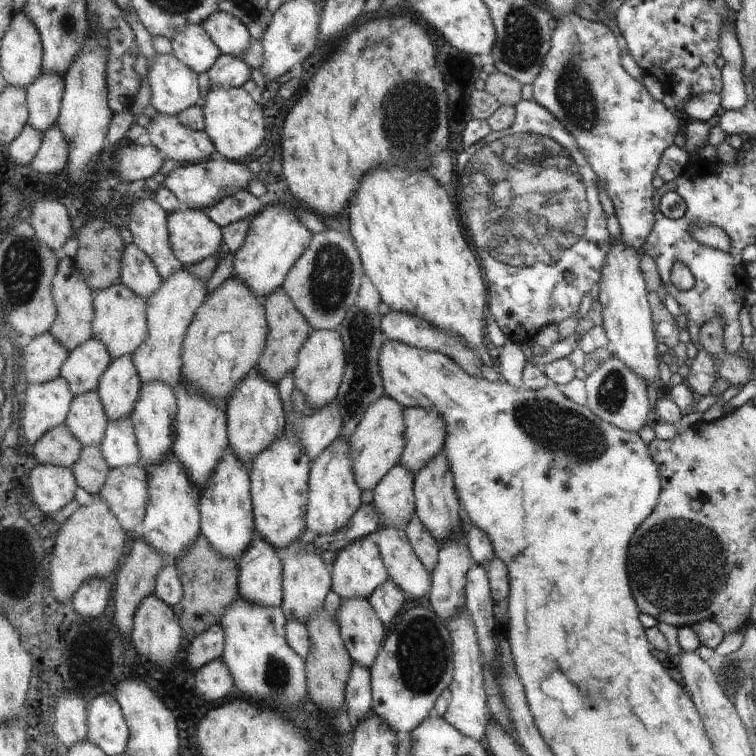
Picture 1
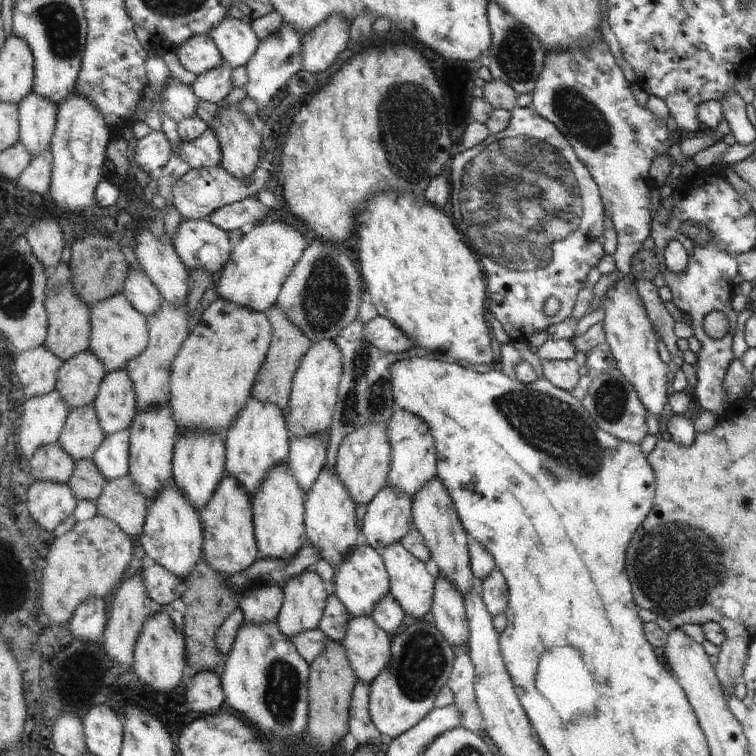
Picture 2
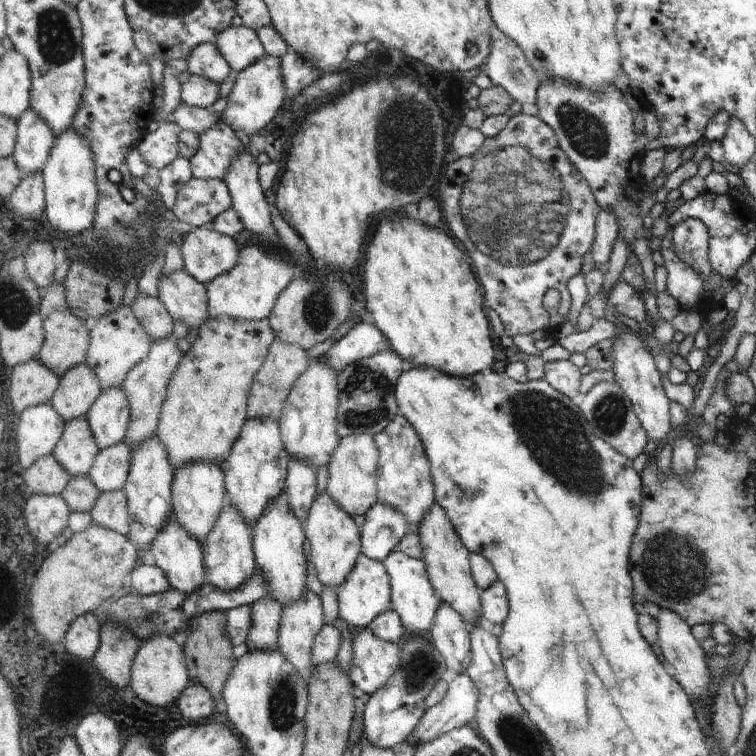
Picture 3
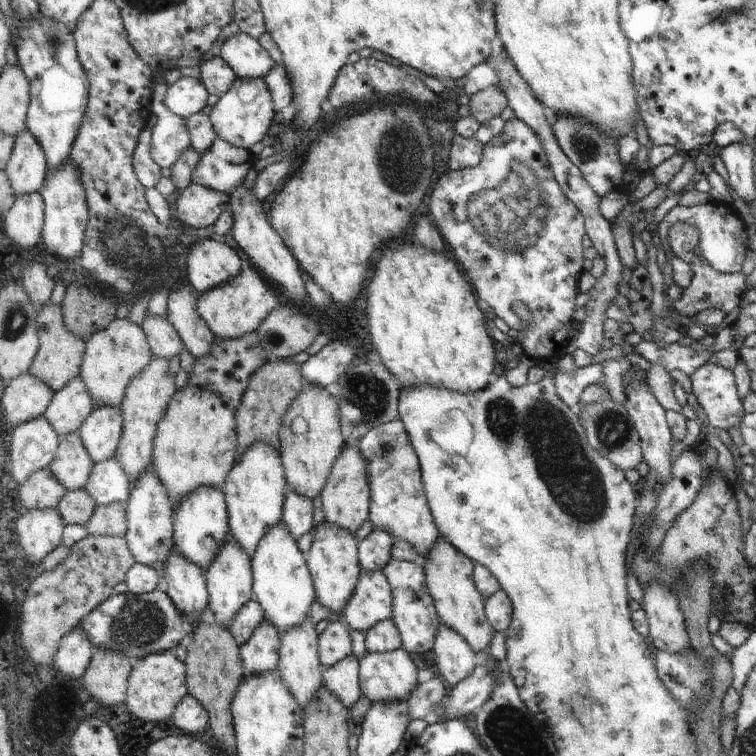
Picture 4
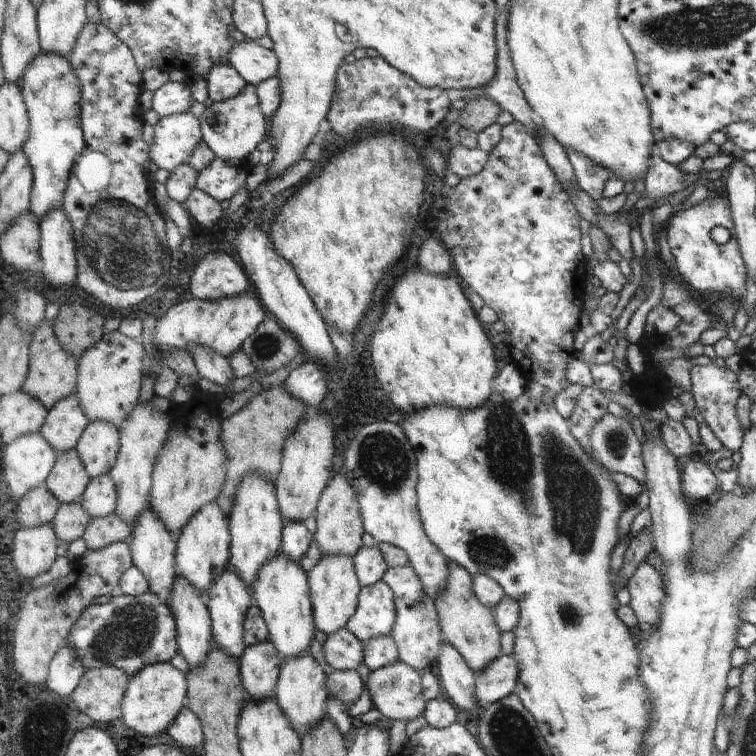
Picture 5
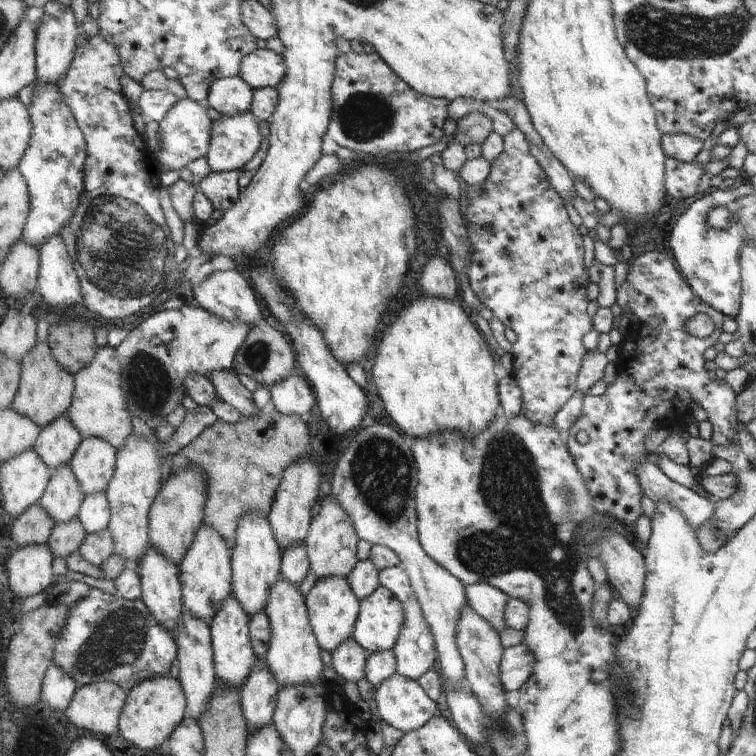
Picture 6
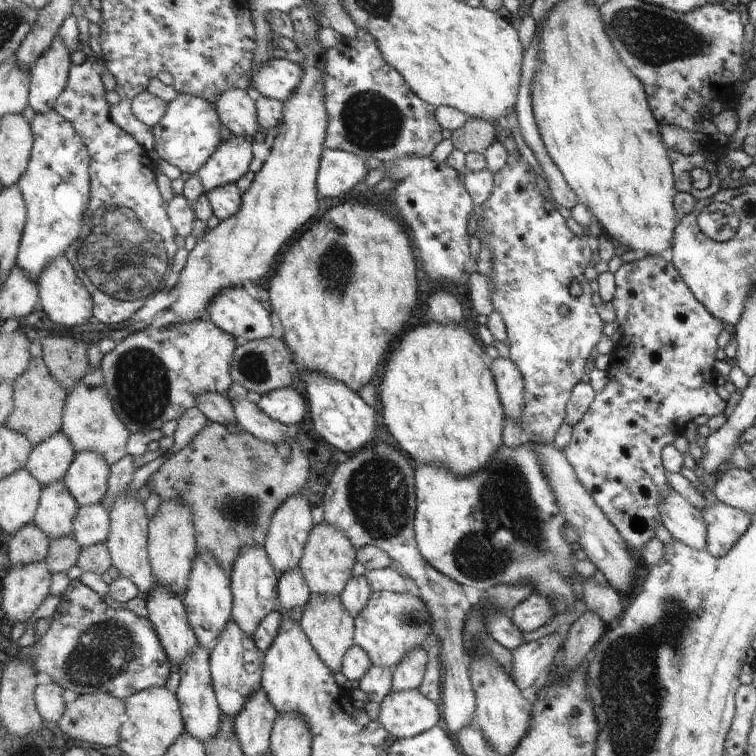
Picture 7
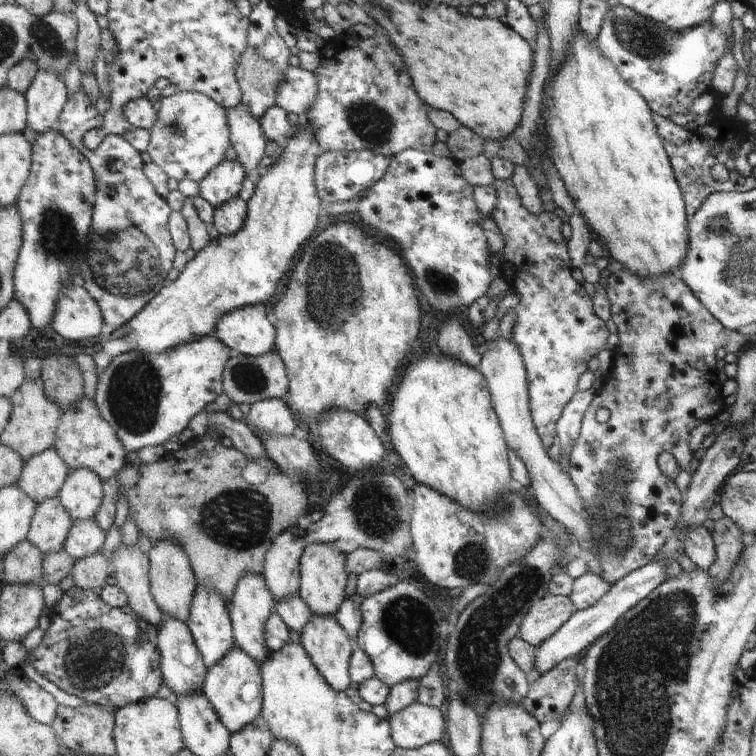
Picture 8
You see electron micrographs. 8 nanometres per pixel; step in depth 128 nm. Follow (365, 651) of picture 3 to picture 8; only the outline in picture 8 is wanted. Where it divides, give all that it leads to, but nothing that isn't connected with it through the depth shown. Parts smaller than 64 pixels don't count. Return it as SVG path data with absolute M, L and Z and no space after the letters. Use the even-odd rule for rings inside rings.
M423 702L411 704L395 714L387 716L391 723L391 732L398 748L413 750L423 748L431 742L441 742L447 732L445 711Z

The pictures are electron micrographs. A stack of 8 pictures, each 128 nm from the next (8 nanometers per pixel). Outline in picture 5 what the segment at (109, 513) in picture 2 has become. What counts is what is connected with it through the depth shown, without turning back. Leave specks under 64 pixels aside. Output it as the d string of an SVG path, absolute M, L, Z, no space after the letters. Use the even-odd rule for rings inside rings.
M115 511L105 518L92 518L83 536L87 550L101 550L115 542L129 542L132 526Z

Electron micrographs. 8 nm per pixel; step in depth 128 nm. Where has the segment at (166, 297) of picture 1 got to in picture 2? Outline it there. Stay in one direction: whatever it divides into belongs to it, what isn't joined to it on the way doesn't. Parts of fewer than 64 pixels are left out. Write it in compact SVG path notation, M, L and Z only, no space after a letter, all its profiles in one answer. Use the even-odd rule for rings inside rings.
M186 300L177 305L166 301L161 311L149 319L150 347L137 359L127 364L126 372L130 374L138 398L138 411L146 412L152 407L165 407L170 404L171 374L174 361L177 359L183 344L186 344L189 335L189 312Z

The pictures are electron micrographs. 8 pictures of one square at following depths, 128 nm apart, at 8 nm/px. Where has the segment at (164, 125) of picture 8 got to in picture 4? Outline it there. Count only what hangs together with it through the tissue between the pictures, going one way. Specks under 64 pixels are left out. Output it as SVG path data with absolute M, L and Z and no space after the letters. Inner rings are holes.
M155 72L153 86L152 112L155 117L152 125L152 144L150 155L161 170L171 169L179 158L192 147L192 139L187 125L187 119L170 112L164 106L164 88L158 78L163 79L163 73Z

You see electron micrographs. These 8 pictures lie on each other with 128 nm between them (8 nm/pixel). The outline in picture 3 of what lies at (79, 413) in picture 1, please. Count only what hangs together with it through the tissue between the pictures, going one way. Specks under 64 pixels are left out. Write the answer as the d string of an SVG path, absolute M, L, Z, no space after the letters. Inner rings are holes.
M81 416L66 422L62 440L55 448L53 456L61 462L61 466L69 470L69 476L75 478L91 472L99 452L90 421L87 416Z

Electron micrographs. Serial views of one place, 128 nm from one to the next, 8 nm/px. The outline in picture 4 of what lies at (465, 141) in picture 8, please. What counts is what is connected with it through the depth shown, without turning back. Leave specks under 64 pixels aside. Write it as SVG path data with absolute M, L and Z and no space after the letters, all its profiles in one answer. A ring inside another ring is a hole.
M489 86L485 90L473 94L467 105L469 115L483 125L500 117L501 112L509 107L509 102L503 90Z

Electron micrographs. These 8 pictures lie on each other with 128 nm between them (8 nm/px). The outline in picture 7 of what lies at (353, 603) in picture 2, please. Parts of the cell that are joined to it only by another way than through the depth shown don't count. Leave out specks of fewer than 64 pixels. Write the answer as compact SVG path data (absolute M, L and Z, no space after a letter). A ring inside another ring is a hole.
M373 591L365 610L356 618L355 644L363 648L375 666L387 666L393 671L415 648L429 649L437 644L433 636L433 618L427 604L413 594L393 591Z

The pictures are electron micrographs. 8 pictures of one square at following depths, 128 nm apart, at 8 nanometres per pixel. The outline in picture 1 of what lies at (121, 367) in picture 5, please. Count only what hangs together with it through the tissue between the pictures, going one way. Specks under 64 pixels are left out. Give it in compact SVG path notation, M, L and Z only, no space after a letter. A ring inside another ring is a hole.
M123 282L105 290L94 291L94 336L103 340L103 344L107 344L113 359L127 354L132 356L147 342L147 336L150 335L147 307L145 298L133 289L127 288L127 284Z

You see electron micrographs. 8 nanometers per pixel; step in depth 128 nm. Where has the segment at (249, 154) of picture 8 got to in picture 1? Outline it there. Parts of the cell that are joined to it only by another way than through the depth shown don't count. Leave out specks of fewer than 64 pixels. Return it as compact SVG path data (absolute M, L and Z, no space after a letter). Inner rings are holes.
M191 24L183 28L171 43L173 54L187 68L194 69L198 74L209 72L222 55L218 45L211 40L203 25L199 24Z

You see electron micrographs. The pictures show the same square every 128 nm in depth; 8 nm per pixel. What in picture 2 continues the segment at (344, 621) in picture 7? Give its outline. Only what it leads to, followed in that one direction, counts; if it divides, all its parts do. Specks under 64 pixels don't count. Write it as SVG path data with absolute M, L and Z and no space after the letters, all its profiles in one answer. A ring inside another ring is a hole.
M334 466L323 468L313 489L306 496L306 530L309 542L317 546L320 558L333 568L339 569L348 560L352 551L362 544L362 530L355 518L356 503L349 489L342 484Z

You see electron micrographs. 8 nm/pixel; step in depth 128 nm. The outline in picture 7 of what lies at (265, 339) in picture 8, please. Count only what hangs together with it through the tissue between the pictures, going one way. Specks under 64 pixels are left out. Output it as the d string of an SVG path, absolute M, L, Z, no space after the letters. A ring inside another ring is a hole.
M243 286L227 288L215 296L206 314L241 345L273 336L271 314Z

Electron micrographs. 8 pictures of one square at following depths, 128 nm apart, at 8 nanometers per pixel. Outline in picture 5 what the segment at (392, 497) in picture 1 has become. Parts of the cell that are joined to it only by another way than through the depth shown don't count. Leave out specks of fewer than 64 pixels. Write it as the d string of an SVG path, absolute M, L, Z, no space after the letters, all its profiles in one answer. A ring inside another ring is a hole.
M379 543L371 546L363 546L354 556L355 570L357 570L362 588L373 586L383 579L390 567L379 550Z

